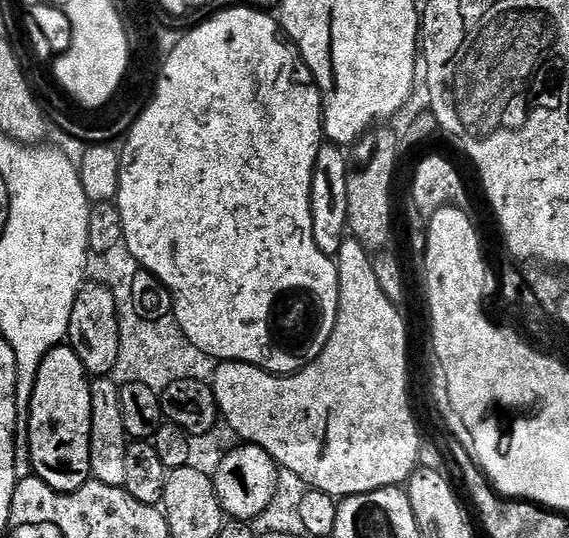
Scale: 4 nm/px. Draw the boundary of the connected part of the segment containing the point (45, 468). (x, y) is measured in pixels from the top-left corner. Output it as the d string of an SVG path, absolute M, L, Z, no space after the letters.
M57 346L51 348L49 352L42 358L40 369L36 375L34 382L34 390L32 391L32 404L28 407L26 417L28 423L28 456L32 459L32 468L35 479L46 482L46 486L55 490L55 492L77 492L80 487L89 483L92 476L92 463L90 462L90 442L92 441L92 389L90 387L89 373L85 372L82 362L78 358L75 351L70 346Z

